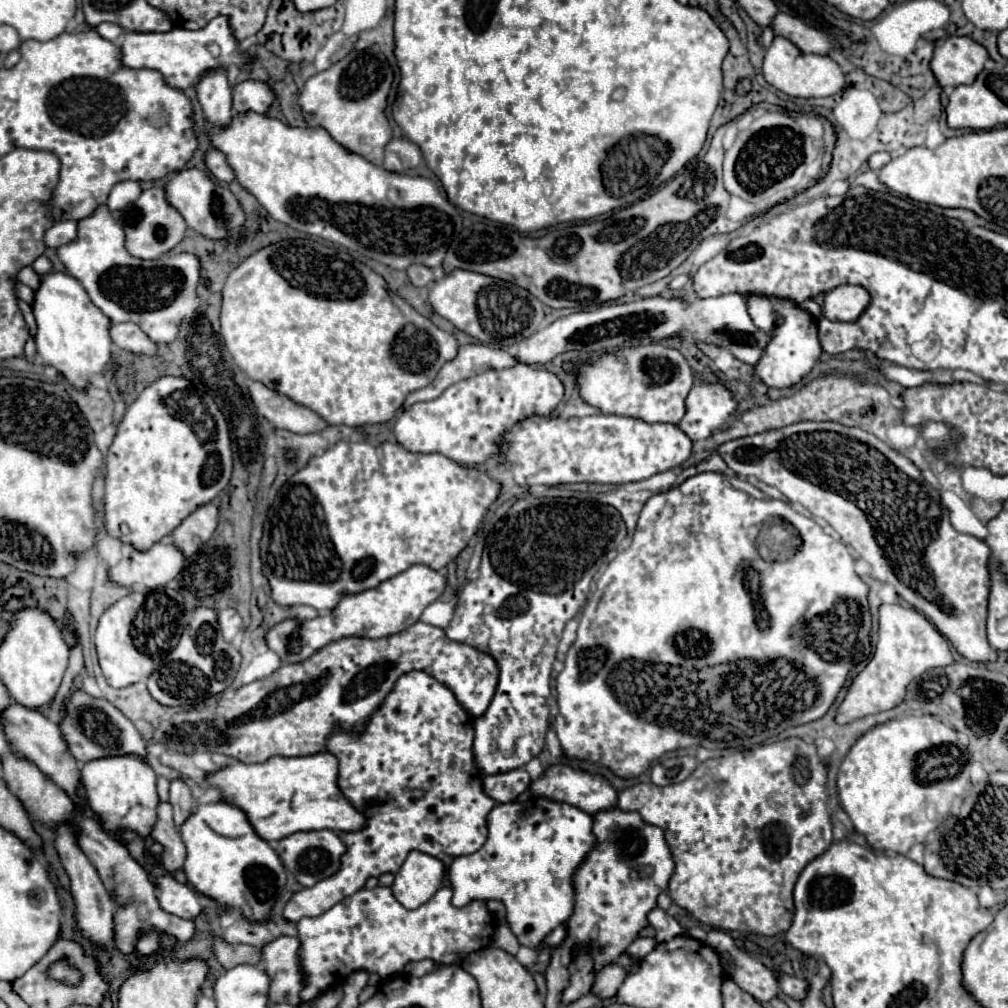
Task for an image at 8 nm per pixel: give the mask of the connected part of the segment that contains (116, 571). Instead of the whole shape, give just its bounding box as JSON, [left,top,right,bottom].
[109,540,185,588]

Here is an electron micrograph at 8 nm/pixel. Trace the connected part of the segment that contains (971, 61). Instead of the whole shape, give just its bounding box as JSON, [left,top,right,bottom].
[929,36,987,88]

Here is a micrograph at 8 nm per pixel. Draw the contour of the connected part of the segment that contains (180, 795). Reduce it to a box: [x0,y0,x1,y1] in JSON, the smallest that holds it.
[171,780,193,826]

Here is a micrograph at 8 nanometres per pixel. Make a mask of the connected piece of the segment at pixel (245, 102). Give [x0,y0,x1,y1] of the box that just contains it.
[233,80,275,114]

